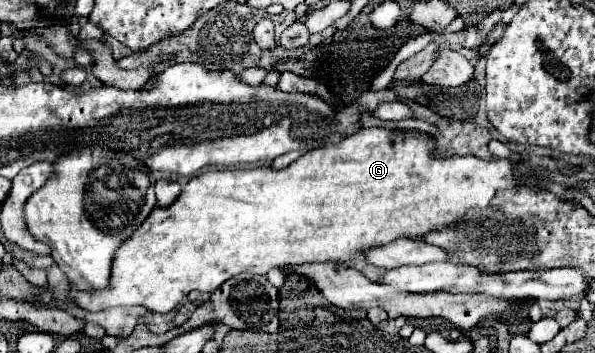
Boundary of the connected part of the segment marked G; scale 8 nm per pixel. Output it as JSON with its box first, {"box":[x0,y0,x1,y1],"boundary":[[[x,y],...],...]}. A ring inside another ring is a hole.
{"box":[68,128,526,314],"boundary":[[[362,128],[360,132],[346,136],[344,140],[340,140],[338,144],[324,144],[322,148],[310,150],[306,152],[302,158],[298,158],[296,162],[292,162],[290,166],[282,168],[282,170],[274,170],[270,166],[264,164],[256,164],[256,166],[234,166],[234,168],[216,168],[216,170],[202,170],[200,174],[192,176],[190,182],[182,188],[180,198],[176,198],[176,202],[170,208],[162,208],[156,206],[150,216],[140,224],[140,228],[134,230],[134,234],[120,246],[120,250],[116,250],[114,258],[112,258],[112,270],[110,270],[110,280],[106,290],[94,290],[94,292],[82,292],[78,290],[74,284],[70,284],[68,290],[68,298],[74,306],[88,310],[88,312],[100,312],[106,308],[114,308],[114,306],[144,306],[148,312],[158,312],[158,314],[166,314],[170,310],[174,310],[180,300],[184,296],[188,296],[192,290],[200,290],[200,292],[214,292],[218,286],[222,286],[228,278],[242,274],[242,272],[250,272],[250,274],[266,274],[272,268],[280,268],[280,266],[294,266],[294,264],[308,264],[308,262],[346,262],[350,256],[360,254],[364,248],[370,246],[382,246],[388,244],[396,238],[420,238],[432,230],[444,230],[454,226],[458,220],[466,218],[470,212],[474,210],[486,210],[490,200],[494,198],[494,194],[498,190],[506,190],[506,188],[516,188],[516,186],[524,186],[526,182],[514,176],[512,170],[512,162],[510,160],[480,160],[476,156],[446,156],[446,158],[434,158],[434,140],[424,136],[422,132],[408,132],[408,134],[396,134],[394,130],[388,128]]]}

